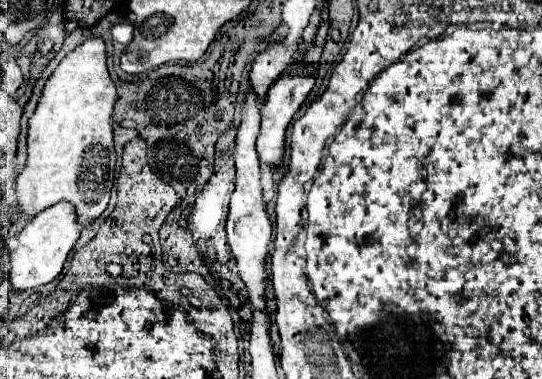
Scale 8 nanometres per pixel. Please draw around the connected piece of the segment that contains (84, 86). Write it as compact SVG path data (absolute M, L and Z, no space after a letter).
M94 35L60 61L30 117L28 161L16 183L16 201L24 213L36 215L58 201L70 201L80 219L88 221L106 209L116 179L114 105L116 85L106 67L106 43Z

